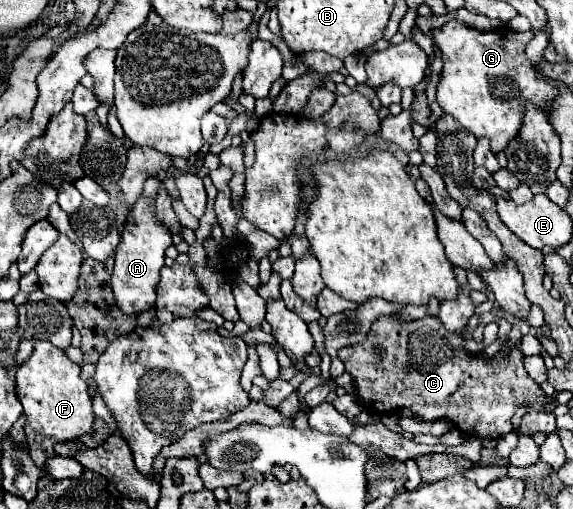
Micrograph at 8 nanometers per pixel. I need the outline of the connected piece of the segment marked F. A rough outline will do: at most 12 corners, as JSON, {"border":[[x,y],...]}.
{"border":[[34,340],[16,370],[28,452],[92,432],[88,384],[64,350]]}

